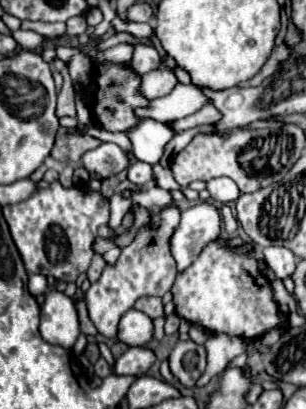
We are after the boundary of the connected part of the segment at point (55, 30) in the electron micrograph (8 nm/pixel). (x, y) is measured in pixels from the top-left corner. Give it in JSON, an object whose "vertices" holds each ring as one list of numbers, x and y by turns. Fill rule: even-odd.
{"vertices":[[23,21,21,29,31,29,47,39,57,39,65,33,65,23,43,23,43,21]]}

